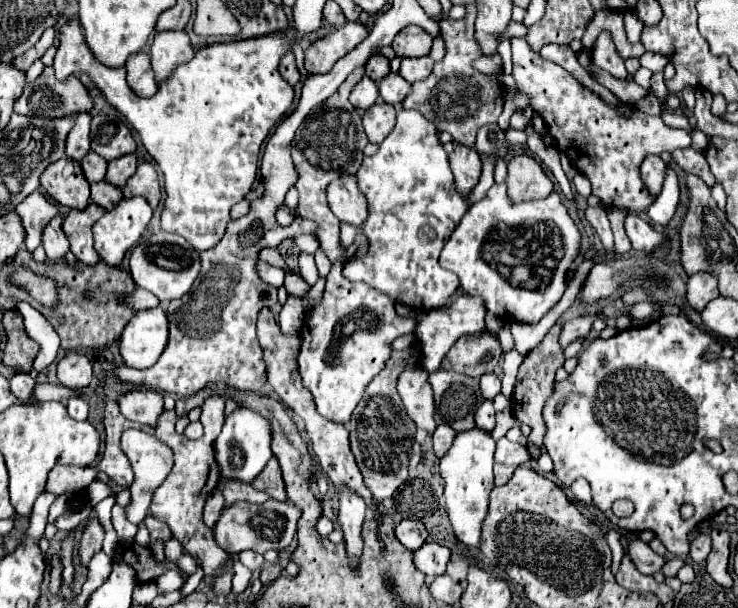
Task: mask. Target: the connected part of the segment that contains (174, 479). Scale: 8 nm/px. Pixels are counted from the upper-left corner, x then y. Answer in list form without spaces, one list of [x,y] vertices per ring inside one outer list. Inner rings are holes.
[[[218,394],[204,400],[200,416],[204,434],[197,440],[189,440],[174,430],[174,422],[176,422],[174,410],[164,410],[162,416],[158,418],[156,428],[150,428],[150,426],[144,428],[146,432],[152,432],[158,436],[162,442],[170,444],[170,448],[174,450],[174,468],[172,468],[170,476],[164,480],[164,484],[154,492],[150,512],[154,518],[158,518],[170,526],[174,538],[178,538],[184,544],[186,552],[190,552],[192,556],[196,556],[200,560],[206,576],[216,576],[222,568],[228,566],[228,554],[216,544],[212,530],[206,524],[202,524],[204,502],[220,480],[218,464],[214,460],[214,441],[221,432],[225,421],[224,409],[225,399]]]

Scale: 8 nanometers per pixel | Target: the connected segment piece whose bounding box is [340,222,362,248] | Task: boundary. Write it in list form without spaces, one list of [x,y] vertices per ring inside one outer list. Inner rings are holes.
[[[344,222],[344,224],[340,226],[340,238],[342,238],[342,246],[346,246],[346,248],[348,248],[348,246],[354,242],[354,238],[356,238],[356,234],[358,234],[360,230],[362,230],[360,226],[346,224],[346,222]]]

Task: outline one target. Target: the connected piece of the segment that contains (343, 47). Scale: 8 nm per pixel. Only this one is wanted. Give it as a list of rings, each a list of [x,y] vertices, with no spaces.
[[[346,22],[344,26],[334,30],[330,36],[310,44],[310,48],[306,50],[304,68],[308,70],[308,74],[330,72],[332,66],[350,50],[354,50],[366,36],[368,36],[368,30],[364,24]]]

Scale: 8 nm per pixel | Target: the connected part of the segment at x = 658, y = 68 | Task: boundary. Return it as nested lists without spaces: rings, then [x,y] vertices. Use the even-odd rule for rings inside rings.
[[[646,52],[642,58],[640,58],[642,66],[648,68],[650,72],[662,72],[664,66],[668,64],[668,58],[662,56],[662,54],[654,54],[654,52]]]

